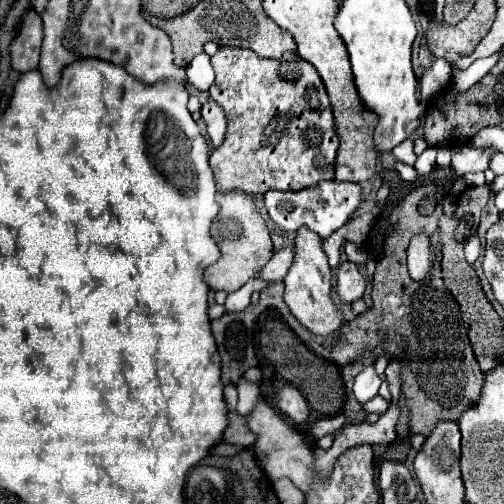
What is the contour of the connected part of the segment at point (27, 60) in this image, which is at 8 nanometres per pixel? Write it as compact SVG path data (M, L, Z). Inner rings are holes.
M27 12L23 20L21 34L11 44L11 66L17 72L29 72L35 70L39 64L39 52L41 52L41 40L43 40L43 24L37 12Z

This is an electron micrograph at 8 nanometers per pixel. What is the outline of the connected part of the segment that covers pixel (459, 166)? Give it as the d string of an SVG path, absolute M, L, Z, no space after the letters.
M455 146L453 148L453 160L451 160L451 168L455 178L465 176L467 172L483 172L489 168L489 160L493 154L497 154L497 148L461 148Z

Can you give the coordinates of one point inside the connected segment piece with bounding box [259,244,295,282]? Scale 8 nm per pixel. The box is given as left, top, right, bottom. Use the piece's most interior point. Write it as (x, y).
(278, 267)

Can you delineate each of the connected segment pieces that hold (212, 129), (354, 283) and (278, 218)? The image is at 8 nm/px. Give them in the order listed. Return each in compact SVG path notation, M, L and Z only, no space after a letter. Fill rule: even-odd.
M207 98L207 102L201 106L201 116L203 116L205 124L207 124L207 132L209 132L211 144L219 146L221 140L225 138L225 128L227 128L225 112L219 108L219 104L215 100Z
M343 262L337 272L337 294L345 302L353 302L363 296L367 286L367 276L355 262Z
M323 180L313 188L305 188L299 192L277 192L269 190L263 194L267 212L271 220L281 228L281 230L291 230L297 232L301 226L307 226L311 232L319 234L321 238L329 238L335 230L339 230L349 216L355 212L361 190L355 182L337 182L337 180Z

